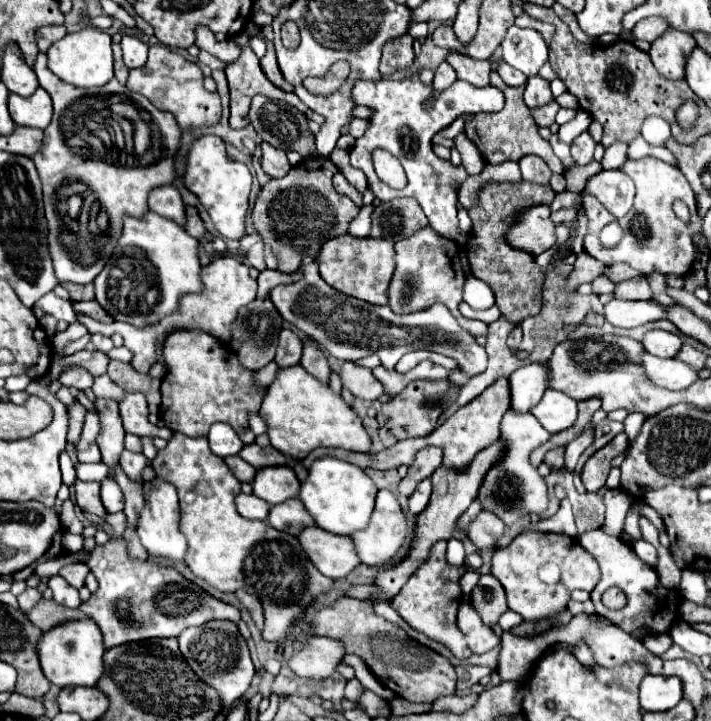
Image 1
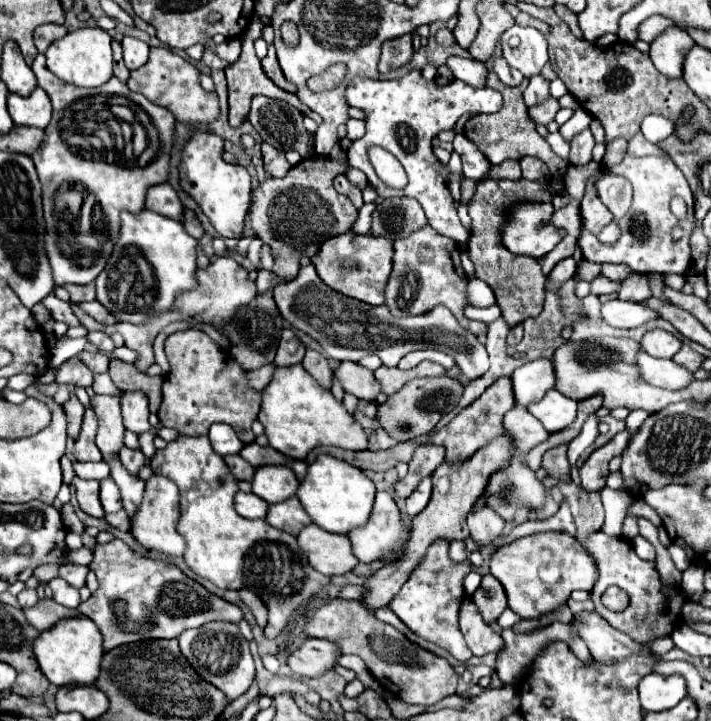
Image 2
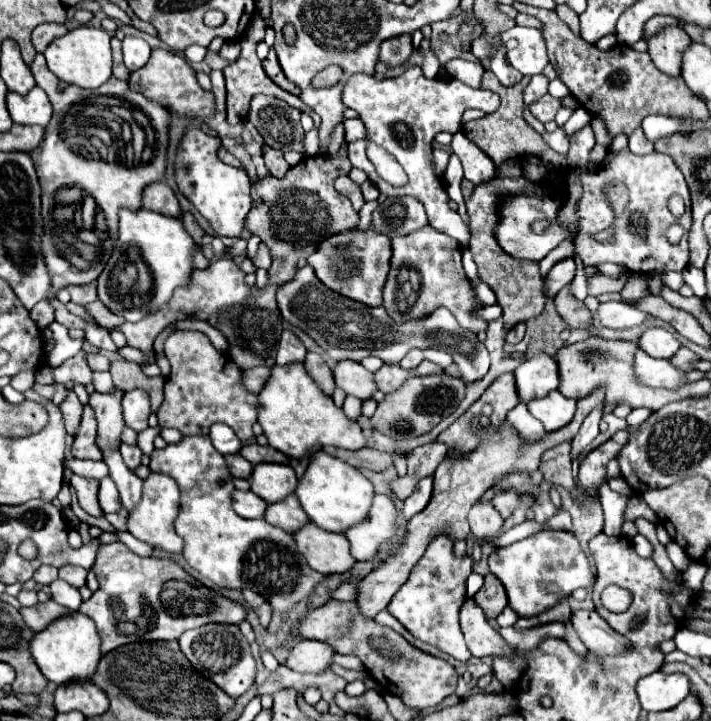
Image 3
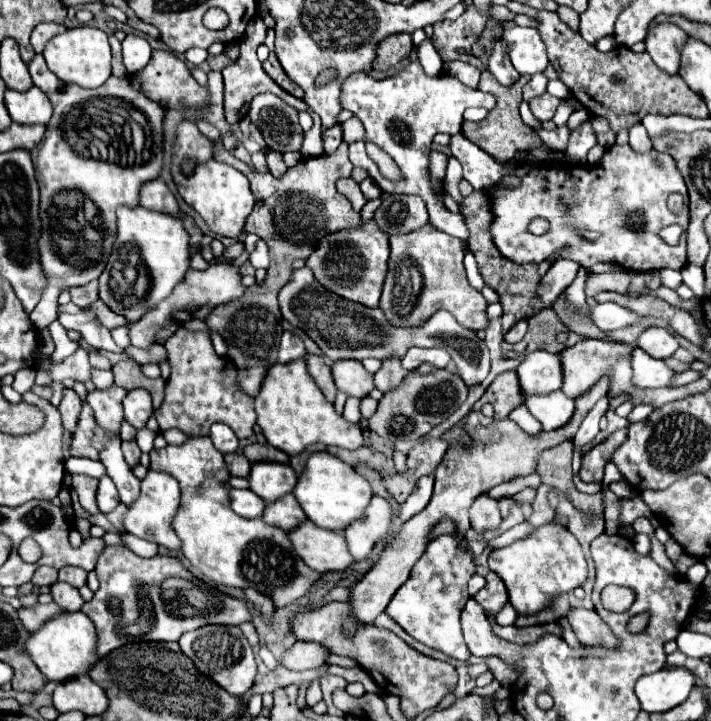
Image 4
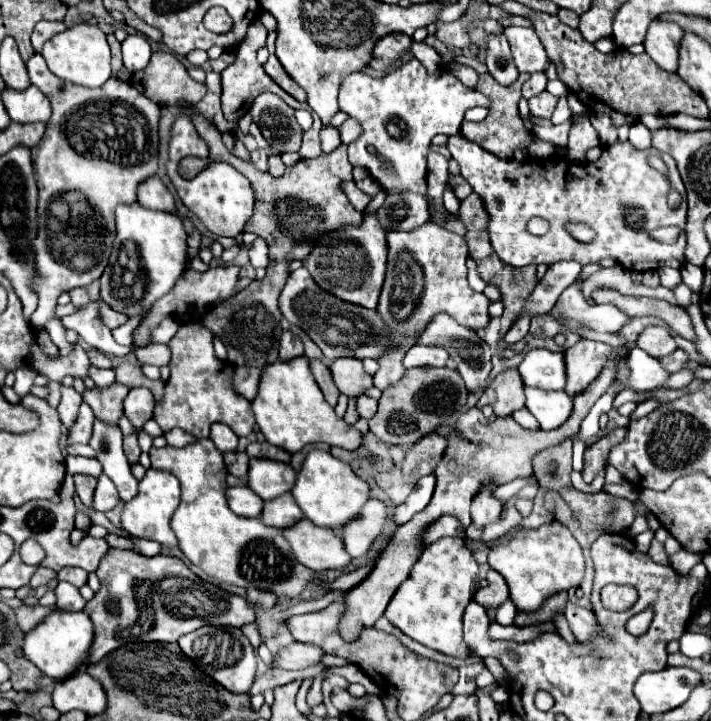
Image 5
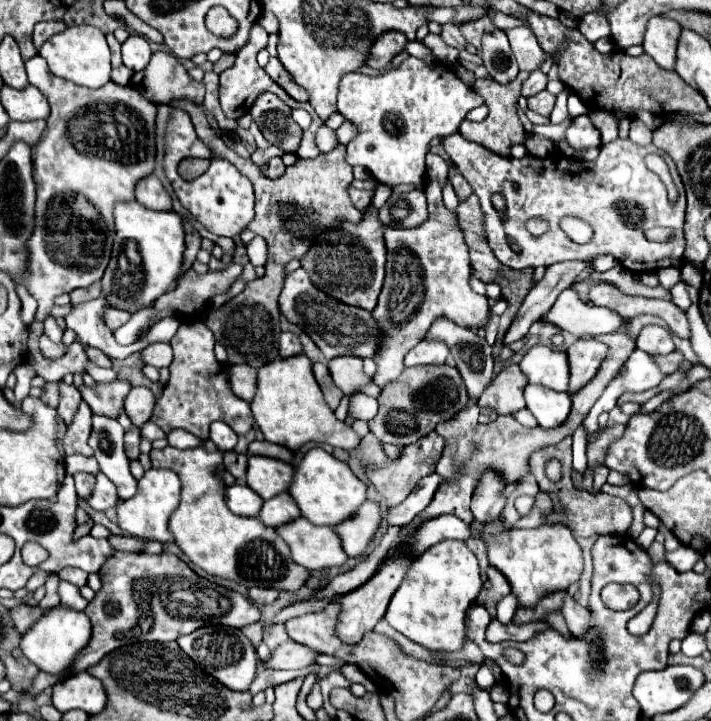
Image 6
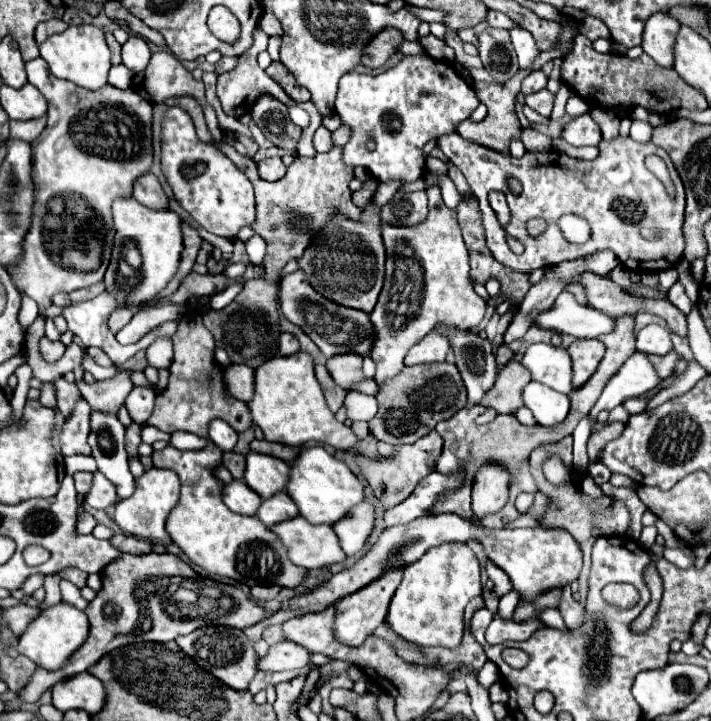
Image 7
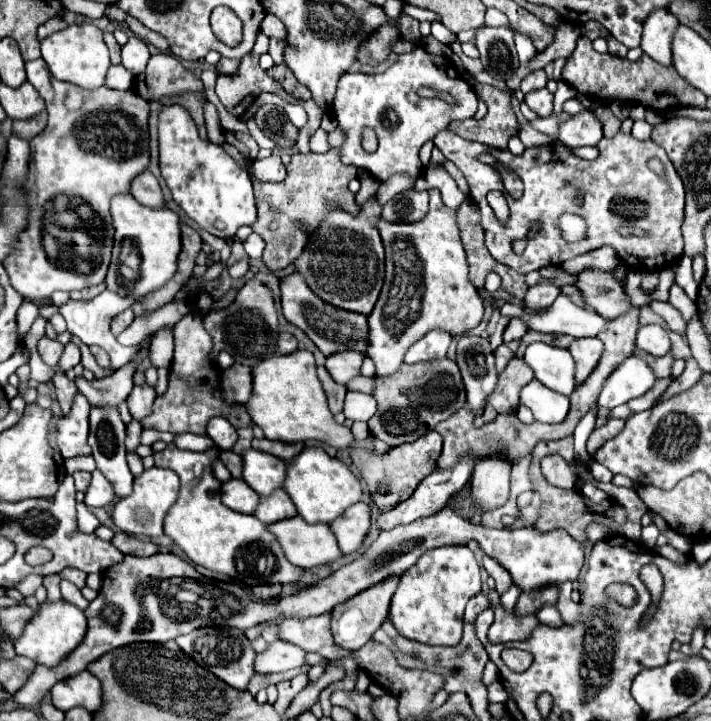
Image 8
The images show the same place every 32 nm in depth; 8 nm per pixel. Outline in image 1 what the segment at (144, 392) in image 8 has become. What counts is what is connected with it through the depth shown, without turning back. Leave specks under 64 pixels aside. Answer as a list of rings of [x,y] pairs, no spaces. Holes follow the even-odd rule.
[[[136,392],[136,394],[126,394],[126,398],[120,402],[120,416],[122,416],[122,424],[124,430],[128,434],[136,434],[140,438],[148,436],[148,438],[170,438],[172,432],[168,428],[158,428],[154,424],[150,424],[148,420],[148,404],[146,404],[146,396]]]

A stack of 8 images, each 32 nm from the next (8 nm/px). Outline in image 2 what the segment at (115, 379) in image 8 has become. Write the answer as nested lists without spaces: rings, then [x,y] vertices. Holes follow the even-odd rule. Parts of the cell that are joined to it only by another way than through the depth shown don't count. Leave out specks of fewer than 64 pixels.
[[[94,396],[92,398],[92,408],[98,416],[98,436],[96,436],[96,446],[100,448],[102,456],[104,456],[104,462],[112,462],[120,450],[124,448],[124,424],[122,424],[122,414],[120,414],[120,398],[116,396]]]

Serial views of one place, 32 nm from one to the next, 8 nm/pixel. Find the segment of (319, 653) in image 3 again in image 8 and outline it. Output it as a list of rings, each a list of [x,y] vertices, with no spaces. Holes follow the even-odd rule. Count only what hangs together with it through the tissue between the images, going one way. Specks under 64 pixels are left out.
[[[284,640],[272,642],[266,652],[256,656],[256,672],[262,674],[282,674],[284,670],[289,670],[286,672],[292,674],[294,668],[302,668],[302,666],[306,666],[306,652],[296,644]]]

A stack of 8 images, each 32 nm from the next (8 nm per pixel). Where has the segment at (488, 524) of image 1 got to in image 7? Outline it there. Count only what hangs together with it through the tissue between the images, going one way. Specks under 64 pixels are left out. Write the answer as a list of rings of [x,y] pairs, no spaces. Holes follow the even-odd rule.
[[[486,464],[478,470],[472,486],[472,512],[478,520],[496,514],[508,500],[508,472],[496,464]]]

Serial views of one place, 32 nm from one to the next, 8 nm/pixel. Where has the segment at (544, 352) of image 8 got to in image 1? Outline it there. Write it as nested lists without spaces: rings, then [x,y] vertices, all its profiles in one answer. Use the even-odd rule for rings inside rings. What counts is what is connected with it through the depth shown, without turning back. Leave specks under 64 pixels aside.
[[[528,364],[518,368],[510,378],[510,410],[530,412],[534,404],[540,402],[548,388],[548,368],[544,364]]]

